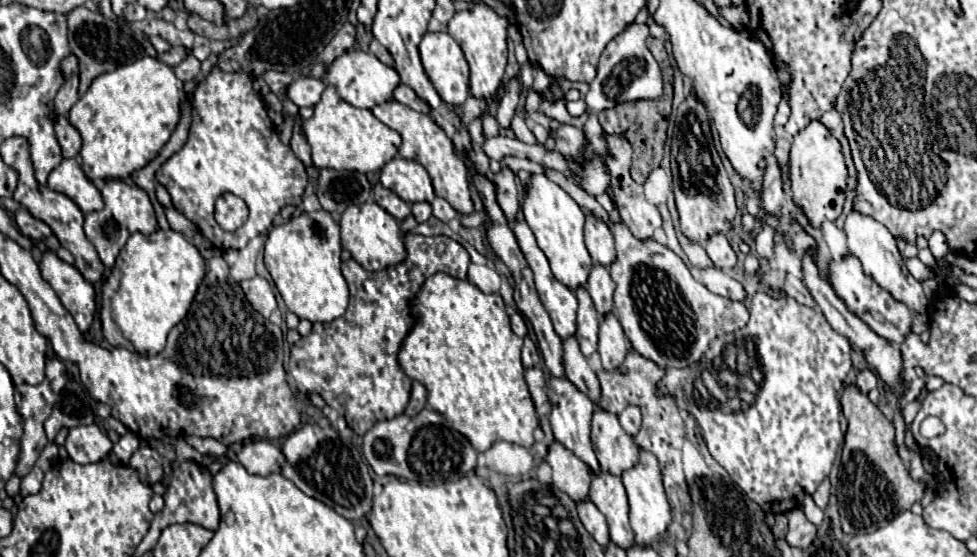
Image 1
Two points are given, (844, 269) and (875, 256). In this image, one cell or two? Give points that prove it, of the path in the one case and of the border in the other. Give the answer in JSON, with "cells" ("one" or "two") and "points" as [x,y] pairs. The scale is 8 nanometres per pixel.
{"cells":"two","points":[[850,253],[859,258],[863,270],[869,276],[872,276],[879,286],[890,292],[891,296],[895,297],[895,300],[906,304],[915,314]]}

